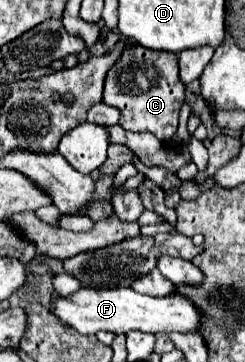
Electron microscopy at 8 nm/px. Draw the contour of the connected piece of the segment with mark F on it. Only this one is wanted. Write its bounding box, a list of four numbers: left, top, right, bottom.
[53,288,199,334]

